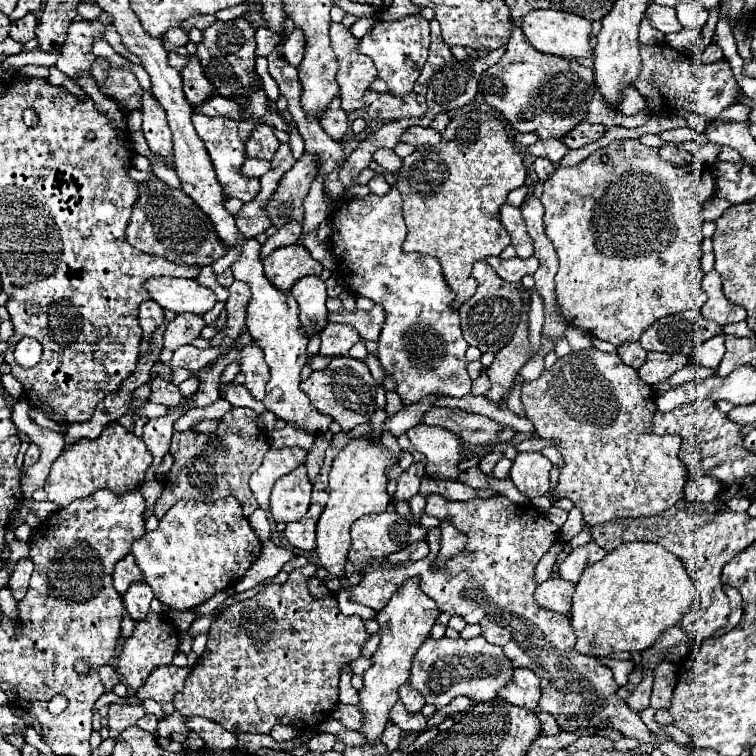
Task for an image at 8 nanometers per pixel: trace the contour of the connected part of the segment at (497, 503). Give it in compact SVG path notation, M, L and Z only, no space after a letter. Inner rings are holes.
M428 495L424 511L456 523L468 537L464 551L448 559L442 569L436 569L432 563L438 555L440 533L428 531L428 557L400 565L384 563L366 567L360 585L352 587L352 601L378 613L410 577L420 577L422 589L438 603L440 611L460 615L466 623L478 623L482 627L482 637L492 645L500 645L512 667L528 667L540 677L542 697L538 705L558 721L562 731L608 723L608 727L622 731L626 737L660 747L662 741L648 731L638 713L632 713L626 703L618 699L616 691L620 687L614 681L612 671L600 665L598 659L580 655L574 649L576 635L570 619L540 607L534 599L534 589L538 585L534 569L544 553L556 543L560 529L532 505L520 507L502 495L492 499L474 497L462 503L448 501L440 495Z

